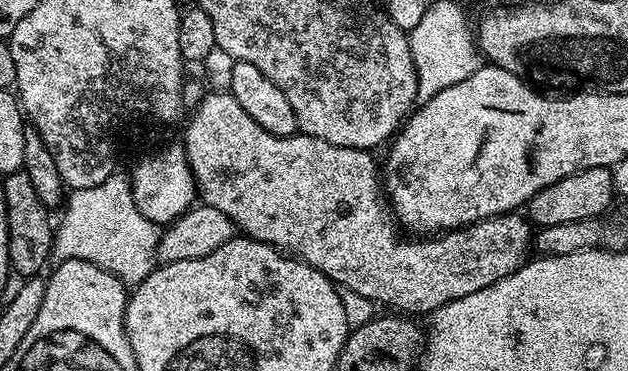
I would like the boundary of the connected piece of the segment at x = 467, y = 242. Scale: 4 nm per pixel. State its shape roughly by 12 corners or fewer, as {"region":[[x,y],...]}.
{"region":[[255,124],[183,145],[199,198],[361,298],[428,316],[514,274],[496,214],[401,240],[368,150]]}

